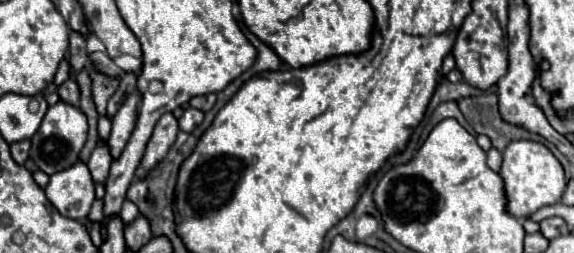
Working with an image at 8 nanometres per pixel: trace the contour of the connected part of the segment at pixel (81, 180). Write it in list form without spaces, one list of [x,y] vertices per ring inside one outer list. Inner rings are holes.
[[[85,162],[55,172],[45,188],[49,202],[67,218],[83,220],[95,200],[95,186]]]

